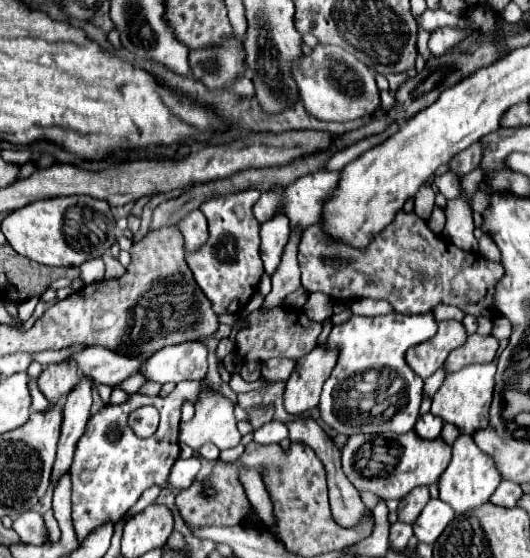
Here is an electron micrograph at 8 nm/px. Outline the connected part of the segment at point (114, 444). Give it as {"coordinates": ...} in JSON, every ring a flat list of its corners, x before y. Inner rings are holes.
{"coordinates":[[201,381,179,382,167,397,147,397,141,393,131,393,129,399,120,405,105,405,87,421,83,439,79,439,73,465,71,465,71,479,73,479,73,527,77,531,79,541,91,529,95,529,103,521,117,521,121,519,129,507,137,503,141,493,153,485,167,487,167,475,179,457,179,443,177,443,177,429,181,407,185,401,197,403,205,385],[153,405,161,413,161,421,157,427,157,435,149,439,137,437,129,425,127,417,133,409]]}

